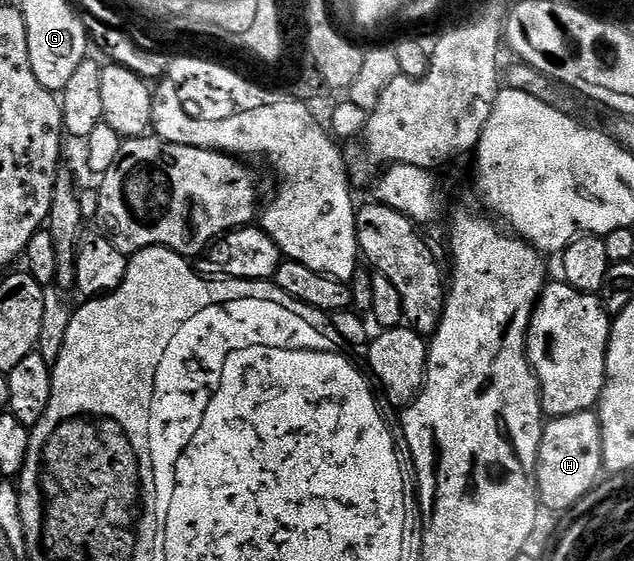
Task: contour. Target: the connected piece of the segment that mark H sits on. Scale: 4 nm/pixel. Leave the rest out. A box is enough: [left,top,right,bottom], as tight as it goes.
[536,410,604,513]

